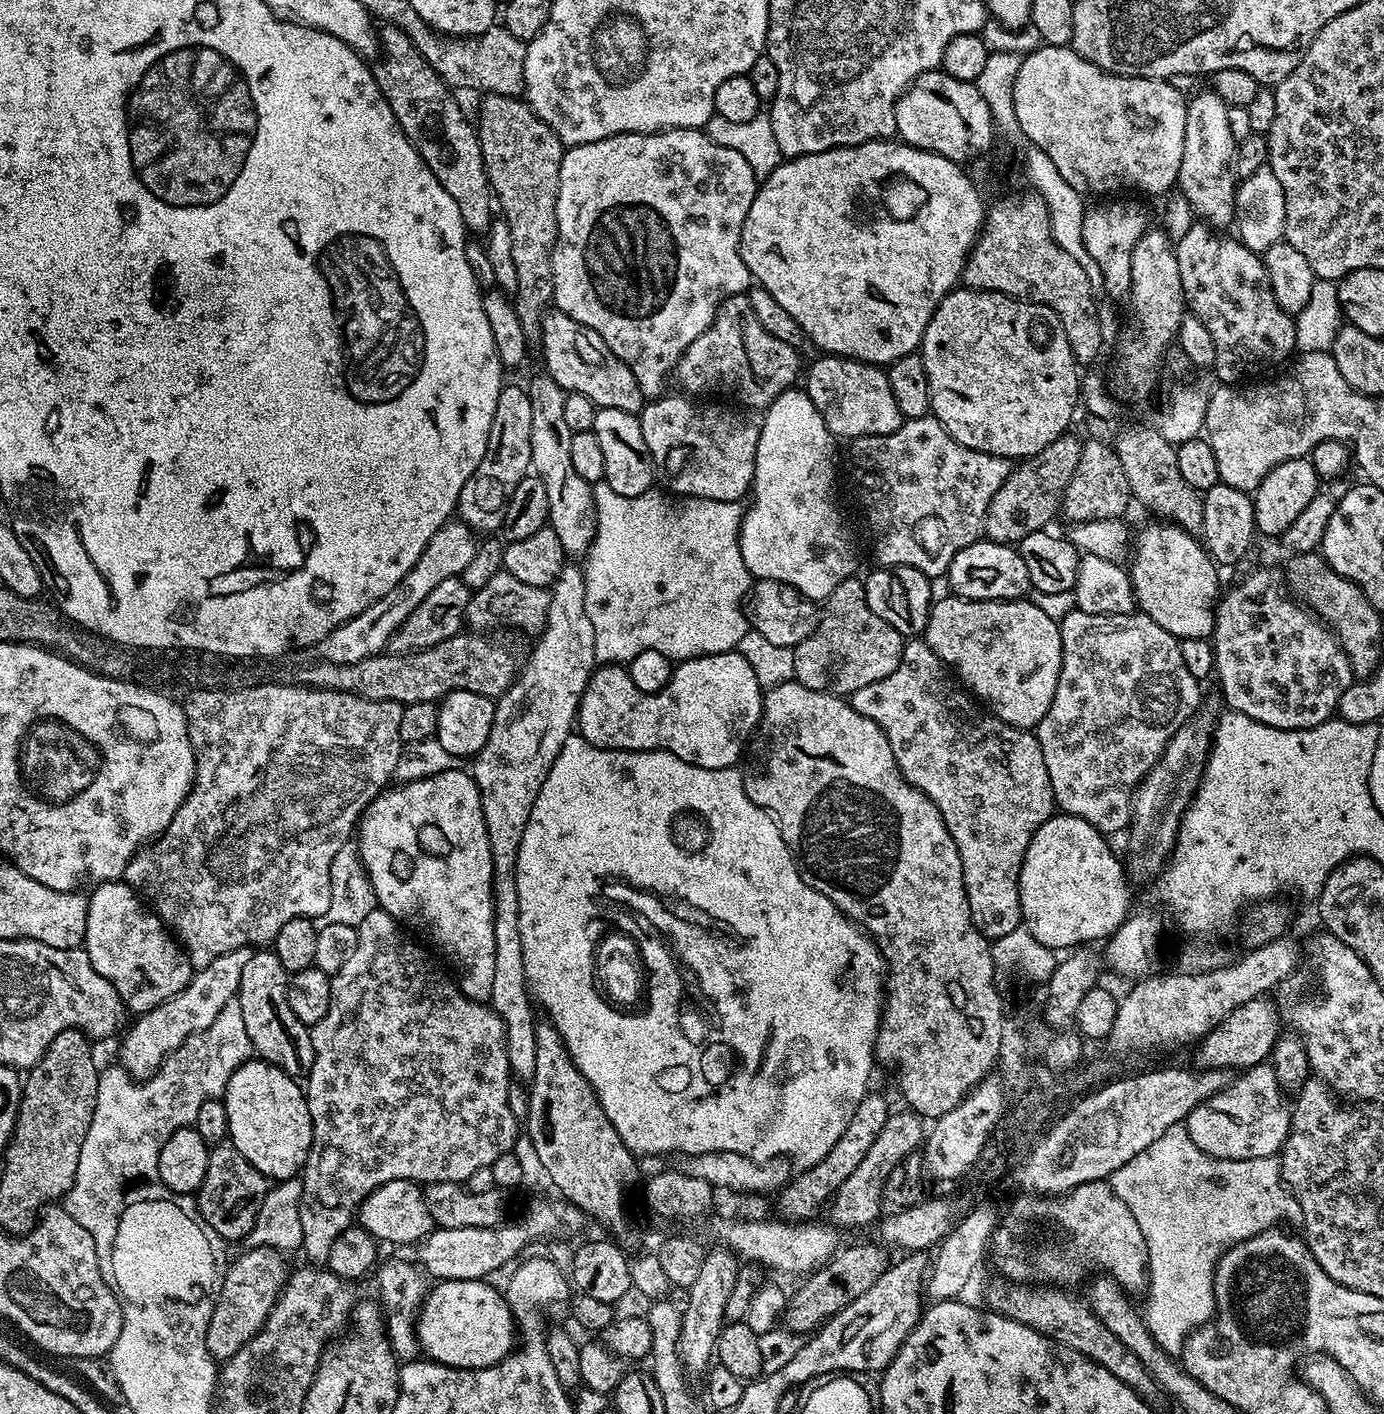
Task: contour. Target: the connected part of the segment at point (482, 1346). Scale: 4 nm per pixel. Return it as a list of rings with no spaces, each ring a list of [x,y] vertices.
[[[441,1280],[431,1285],[416,1318],[416,1337],[427,1359],[447,1368],[489,1368],[504,1360],[518,1340],[507,1299],[484,1280]]]

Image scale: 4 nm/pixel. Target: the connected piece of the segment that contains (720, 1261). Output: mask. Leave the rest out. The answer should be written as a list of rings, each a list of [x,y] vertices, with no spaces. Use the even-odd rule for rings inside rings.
[[[723,1246],[709,1247],[702,1271],[690,1287],[686,1289],[688,1305],[682,1308],[682,1334],[680,1335],[680,1356],[684,1360],[685,1369],[689,1373],[703,1373],[713,1363],[716,1343],[719,1334],[726,1325],[726,1301],[730,1298],[730,1290],[734,1290],[734,1282],[738,1278],[742,1264],[735,1252]]]

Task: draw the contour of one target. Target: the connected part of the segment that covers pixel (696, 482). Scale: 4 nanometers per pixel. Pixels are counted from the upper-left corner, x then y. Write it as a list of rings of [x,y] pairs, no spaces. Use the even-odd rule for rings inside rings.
[[[684,394],[668,395],[649,399],[638,413],[642,426],[642,438],[646,438],[646,450],[650,450],[652,455],[654,472],[659,483],[661,480],[669,488],[667,489],[669,493],[677,492],[677,497],[680,498],[739,501],[747,497],[756,469],[760,424],[752,421],[747,411],[737,410],[735,407],[723,408],[720,405],[723,403],[720,402],[697,402]]]

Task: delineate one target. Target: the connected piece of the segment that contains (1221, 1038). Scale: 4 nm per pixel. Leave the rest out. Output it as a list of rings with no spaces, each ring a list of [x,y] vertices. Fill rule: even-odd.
[[[1268,998],[1246,1002],[1234,1009],[1215,1028],[1209,1030],[1195,1045],[1196,1060],[1203,1068],[1230,1068],[1243,1070],[1265,1063],[1271,1057],[1276,1039],[1282,1035],[1282,1021],[1275,1003]]]

